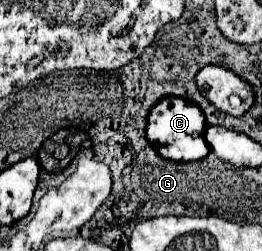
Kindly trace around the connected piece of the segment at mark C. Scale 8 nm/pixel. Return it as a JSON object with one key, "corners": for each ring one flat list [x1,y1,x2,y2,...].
{"corners":[[165,97,155,105,147,119,147,139,157,149,157,153,171,161,199,161,209,155,207,141,203,139,205,131,203,111,193,101,181,97]]}

